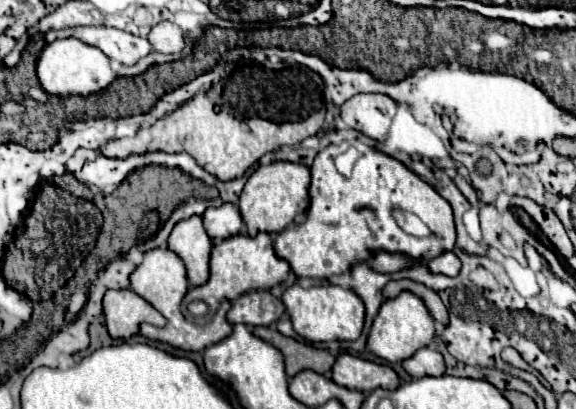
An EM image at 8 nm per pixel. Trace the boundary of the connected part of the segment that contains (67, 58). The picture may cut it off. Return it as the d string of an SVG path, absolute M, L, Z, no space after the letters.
M76 37L48 43L36 63L36 75L44 91L52 95L88 95L108 87L116 79L116 73L110 69L110 59L98 47L92 47Z

